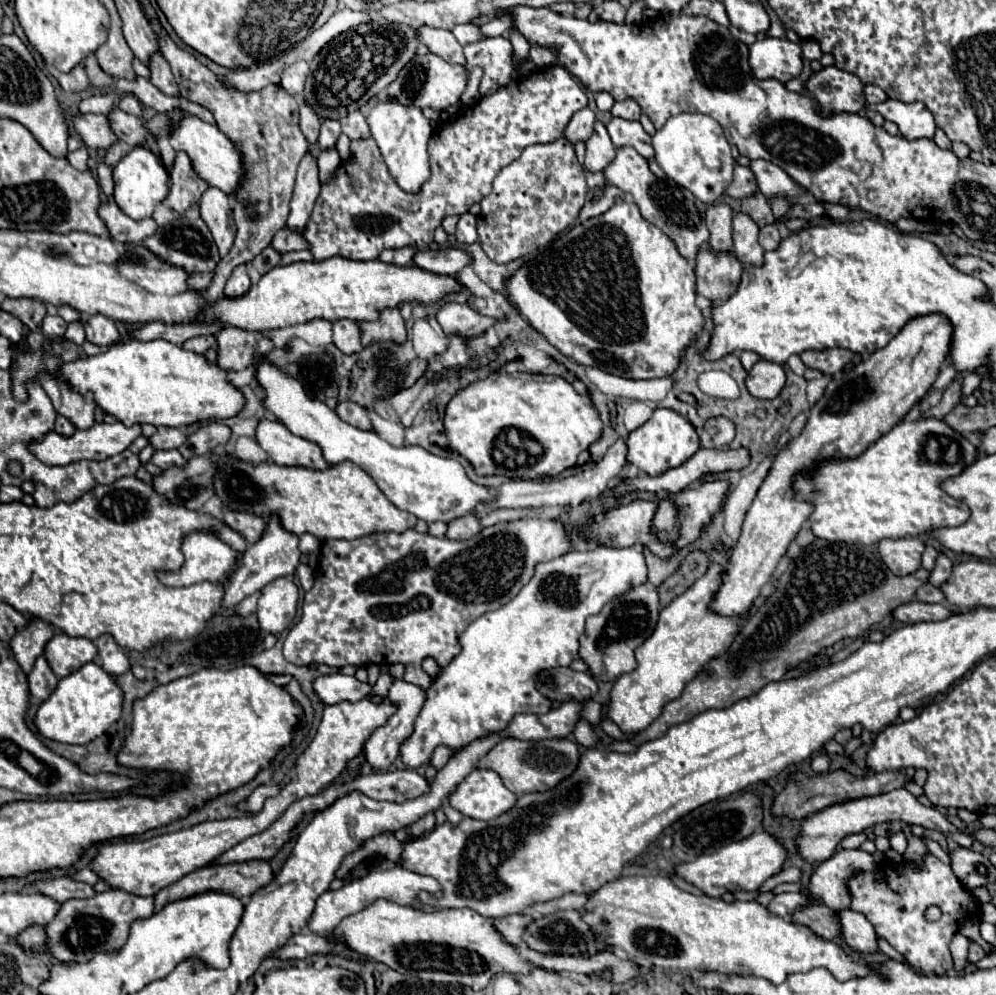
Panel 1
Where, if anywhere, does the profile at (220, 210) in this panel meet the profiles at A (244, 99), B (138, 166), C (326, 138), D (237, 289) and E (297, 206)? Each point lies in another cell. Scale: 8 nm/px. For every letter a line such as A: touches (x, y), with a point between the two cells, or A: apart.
A: touches (234, 225)
B: apart
C: apart
D: apart
E: apart

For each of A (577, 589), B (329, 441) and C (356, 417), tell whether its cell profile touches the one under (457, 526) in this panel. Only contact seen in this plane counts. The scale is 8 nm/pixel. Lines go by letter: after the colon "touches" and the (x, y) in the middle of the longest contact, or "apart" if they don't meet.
A: apart
B: touches (458, 516)
C: apart

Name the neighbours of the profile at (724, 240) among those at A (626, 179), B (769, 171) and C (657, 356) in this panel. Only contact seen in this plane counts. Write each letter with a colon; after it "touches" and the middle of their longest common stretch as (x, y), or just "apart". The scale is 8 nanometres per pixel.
A: touches (707, 225)
B: apart
C: apart

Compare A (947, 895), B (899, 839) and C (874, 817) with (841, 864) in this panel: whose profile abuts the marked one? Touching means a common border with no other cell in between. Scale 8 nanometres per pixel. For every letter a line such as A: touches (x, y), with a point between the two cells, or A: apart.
A: touches (850, 877)
B: apart
C: touches (827, 858)

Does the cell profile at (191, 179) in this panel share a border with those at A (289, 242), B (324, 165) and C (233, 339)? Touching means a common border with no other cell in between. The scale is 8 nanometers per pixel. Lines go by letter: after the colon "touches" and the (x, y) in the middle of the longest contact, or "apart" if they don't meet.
A: apart
B: apart
C: apart

